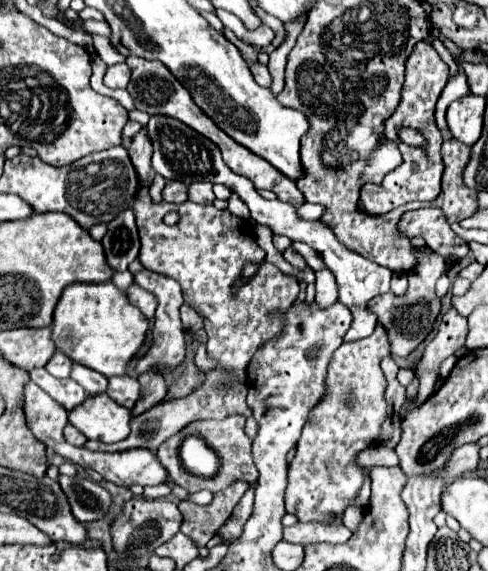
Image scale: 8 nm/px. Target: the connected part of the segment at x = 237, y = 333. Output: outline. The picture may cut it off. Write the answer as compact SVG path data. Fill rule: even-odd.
M142 130L134 136L128 148L130 162L140 182L140 190L134 198L134 214L140 232L140 260L144 268L170 276L180 284L184 302L204 318L208 354L218 362L218 368L226 368L230 374L242 376L244 380L250 356L254 356L258 344L282 332L282 320L270 318L266 312L290 308L298 296L298 280L282 274L274 264L266 262L264 250L258 248L254 240L250 220L242 220L228 210L216 210L214 206L202 206L190 200L178 206L168 202L154 204L148 194L152 172L150 152L150 140L146 130ZM168 212L180 214L180 220L174 226L164 224L164 216ZM246 262L254 262L258 273L250 282L234 289Z

